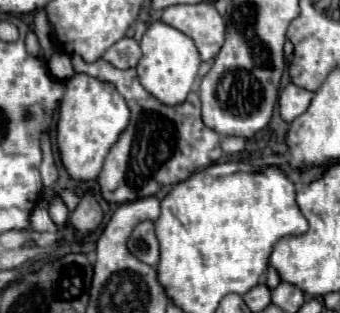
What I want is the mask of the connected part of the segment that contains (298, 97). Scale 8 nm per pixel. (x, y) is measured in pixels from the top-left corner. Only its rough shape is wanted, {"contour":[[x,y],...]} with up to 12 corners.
{"contour":[[289,83],[279,99],[281,117],[293,121],[309,107],[313,91]]}

